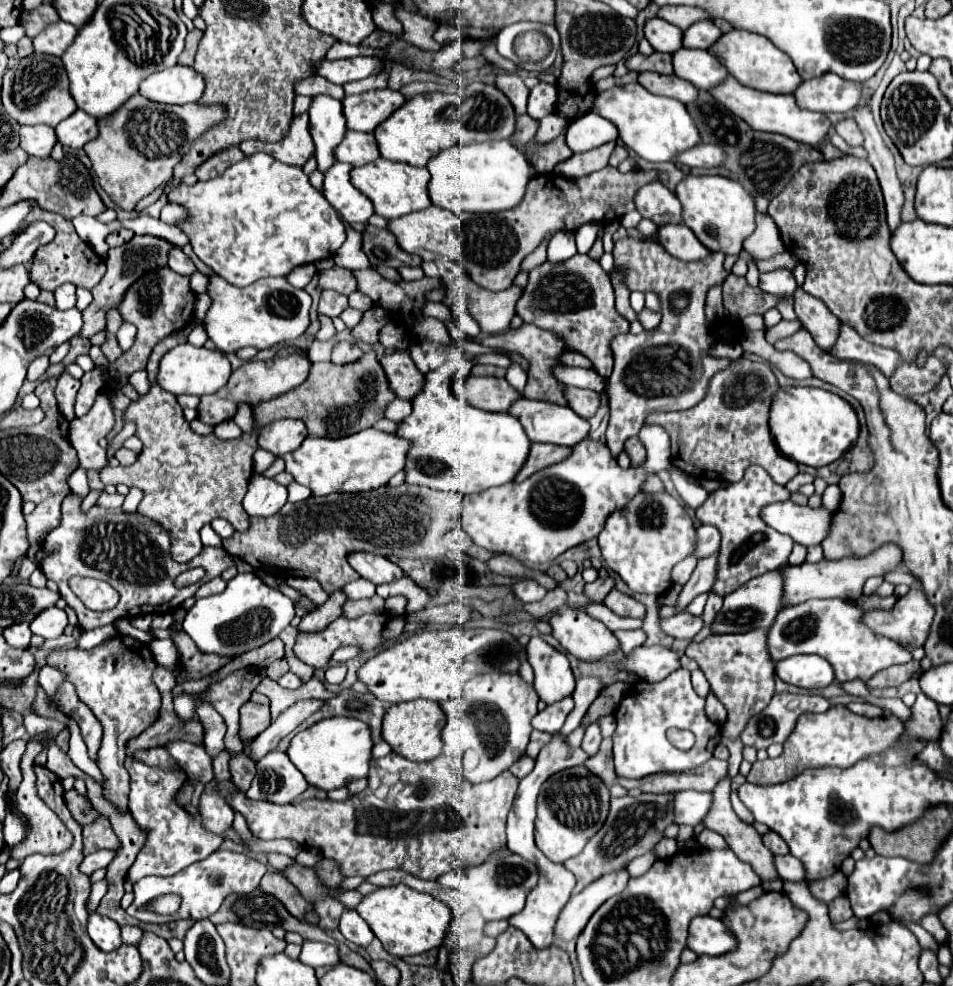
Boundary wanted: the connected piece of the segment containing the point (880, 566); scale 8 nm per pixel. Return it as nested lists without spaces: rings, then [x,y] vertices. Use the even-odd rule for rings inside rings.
[[[885,544],[869,556],[863,558],[843,558],[843,560],[821,560],[817,564],[803,562],[799,566],[783,566],[783,602],[781,610],[801,604],[809,598],[841,598],[855,602],[863,594],[863,584],[871,576],[883,576],[889,570],[895,570],[901,562],[901,550],[895,544]]]

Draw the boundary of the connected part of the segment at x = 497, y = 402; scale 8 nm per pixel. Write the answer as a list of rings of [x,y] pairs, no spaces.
[[[469,376],[463,384],[461,394],[475,408],[487,412],[509,412],[511,404],[523,398],[523,394],[515,392],[515,388],[507,384],[505,378],[493,378],[493,376],[483,376],[483,378]]]

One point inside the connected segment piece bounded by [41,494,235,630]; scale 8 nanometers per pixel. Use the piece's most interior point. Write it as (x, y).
(133, 554)

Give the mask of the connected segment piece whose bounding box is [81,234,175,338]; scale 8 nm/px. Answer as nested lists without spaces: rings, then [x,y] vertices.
[[[149,234],[135,236],[133,240],[125,242],[123,246],[109,248],[109,258],[105,260],[107,272],[105,272],[103,280],[91,290],[93,302],[83,310],[81,336],[91,338],[99,330],[103,330],[105,324],[107,324],[107,312],[121,304],[127,288],[131,288],[131,284],[135,284],[135,280],[139,280],[139,276],[143,276],[147,272],[153,272],[153,270],[159,270],[159,268],[165,268],[167,266],[167,252],[171,252],[171,248],[175,248],[175,244],[167,242],[165,238],[149,236]]]

